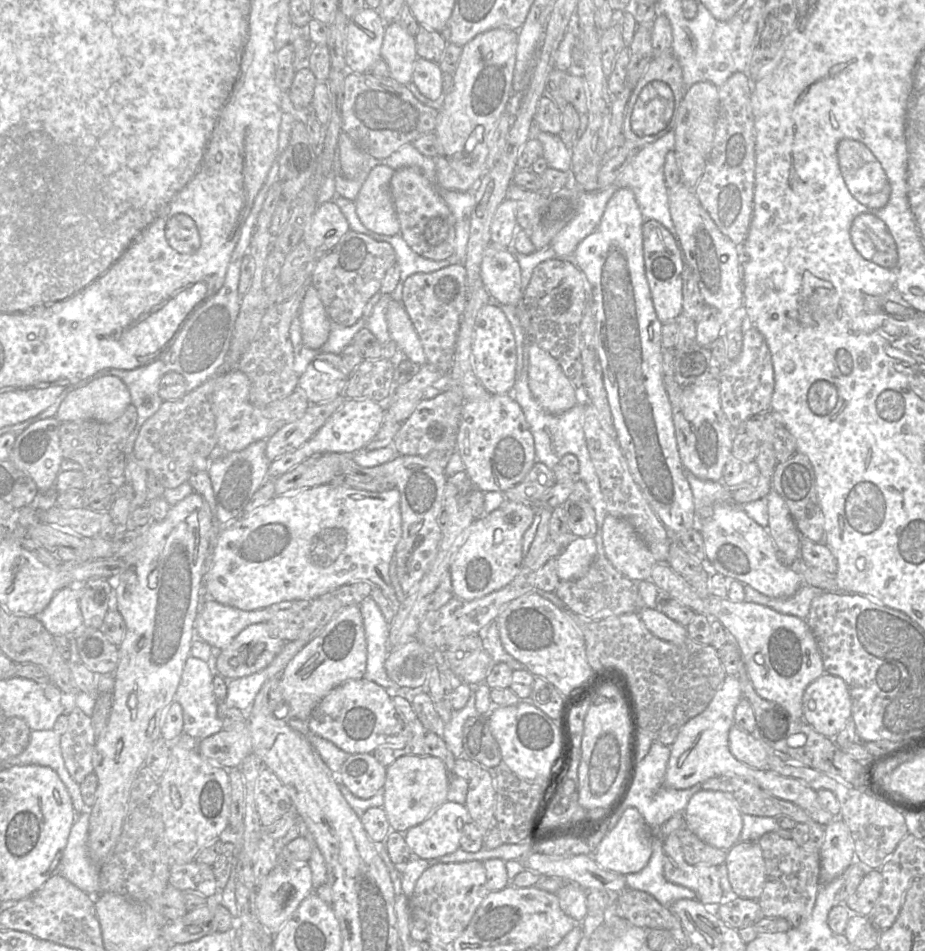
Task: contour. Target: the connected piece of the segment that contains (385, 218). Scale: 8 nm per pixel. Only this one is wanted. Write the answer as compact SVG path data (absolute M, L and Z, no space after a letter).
M385 165L374 167L355 199L356 212L362 224L367 229L386 236L400 234L400 224L390 192L394 172Z

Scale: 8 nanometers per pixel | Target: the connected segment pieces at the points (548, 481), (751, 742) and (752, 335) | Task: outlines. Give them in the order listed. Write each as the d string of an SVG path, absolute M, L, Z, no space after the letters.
M535 462L533 467L518 484L506 490L506 499L536 507L539 499L557 482L552 469L542 462Z
M735 725L729 732L729 749L737 760L756 769L769 769L770 748L754 735Z
M746 325L744 328L741 353L736 360L721 367L719 388L722 411L734 430L741 430L751 416L771 410L774 389L771 353L755 327Z

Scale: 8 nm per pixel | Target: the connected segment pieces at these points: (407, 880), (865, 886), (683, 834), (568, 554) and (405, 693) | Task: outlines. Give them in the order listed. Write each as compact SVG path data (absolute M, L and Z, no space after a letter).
M379 842L375 845L379 855L381 856L389 870L396 894L403 893L408 898L410 898L412 893L414 892L414 888L418 879L423 874L423 872L430 866L431 862L413 857L404 869L404 872L401 873L396 869L395 865L392 863L385 842Z
M879 869L867 872L857 889L842 903L851 914L868 916L875 906L882 888Z
M682 827L672 833L679 837L684 859L688 864L719 866L725 863L727 851L705 843L688 828Z
M578 537L557 556L557 574L561 581L583 576L597 557L596 541Z
M369 596L362 600L359 607L363 618L367 647L367 664L363 678L383 687L391 698L401 696L412 700L415 695L426 692L425 686L401 687L388 677L385 660L391 650L388 639L389 623L372 597Z

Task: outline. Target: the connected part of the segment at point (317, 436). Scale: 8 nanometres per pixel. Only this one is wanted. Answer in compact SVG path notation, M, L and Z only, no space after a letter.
M347 398L327 419L324 425L302 446L271 461L268 475L272 478L277 478L312 456L326 453L353 454L363 449L379 431L384 414L384 404L369 398Z

